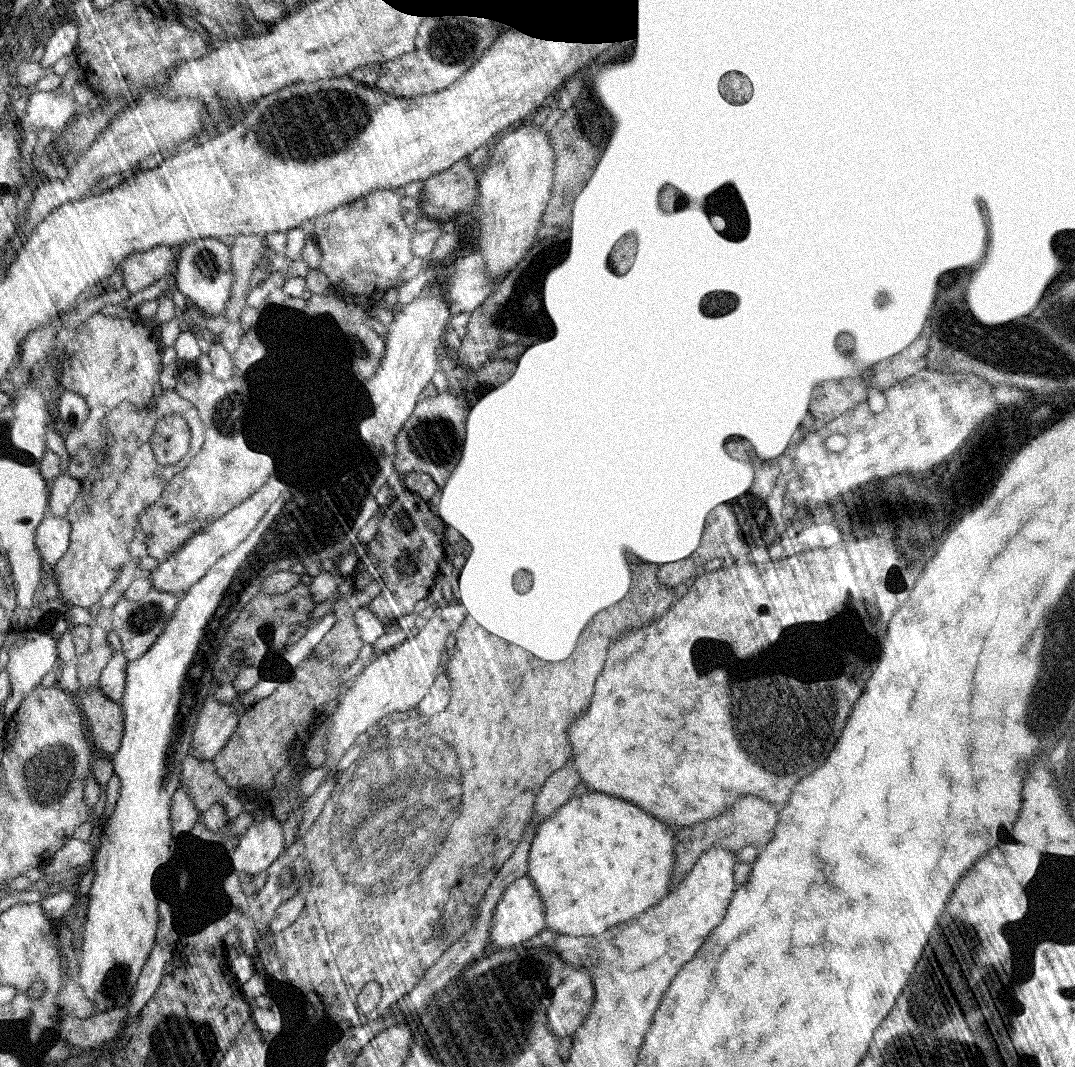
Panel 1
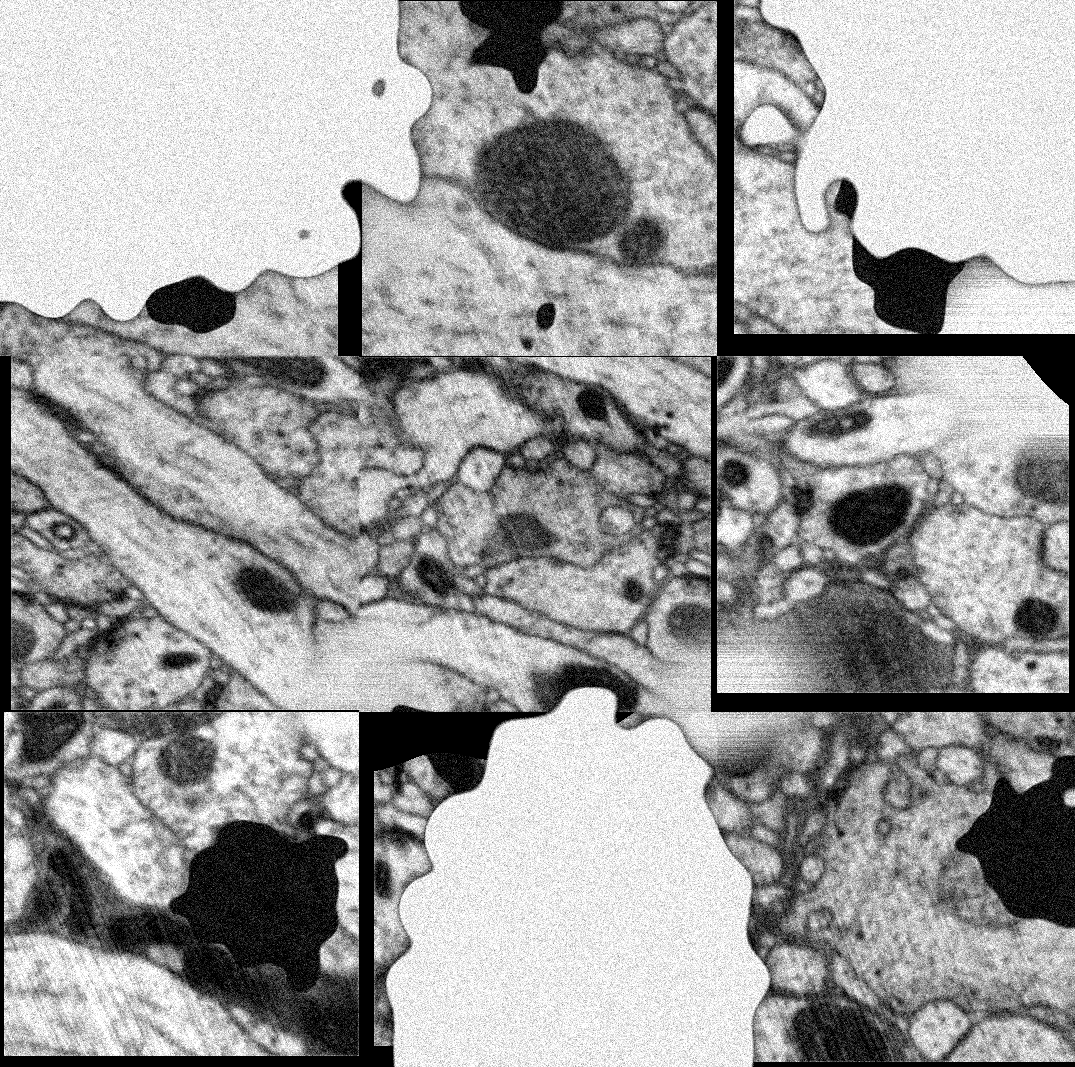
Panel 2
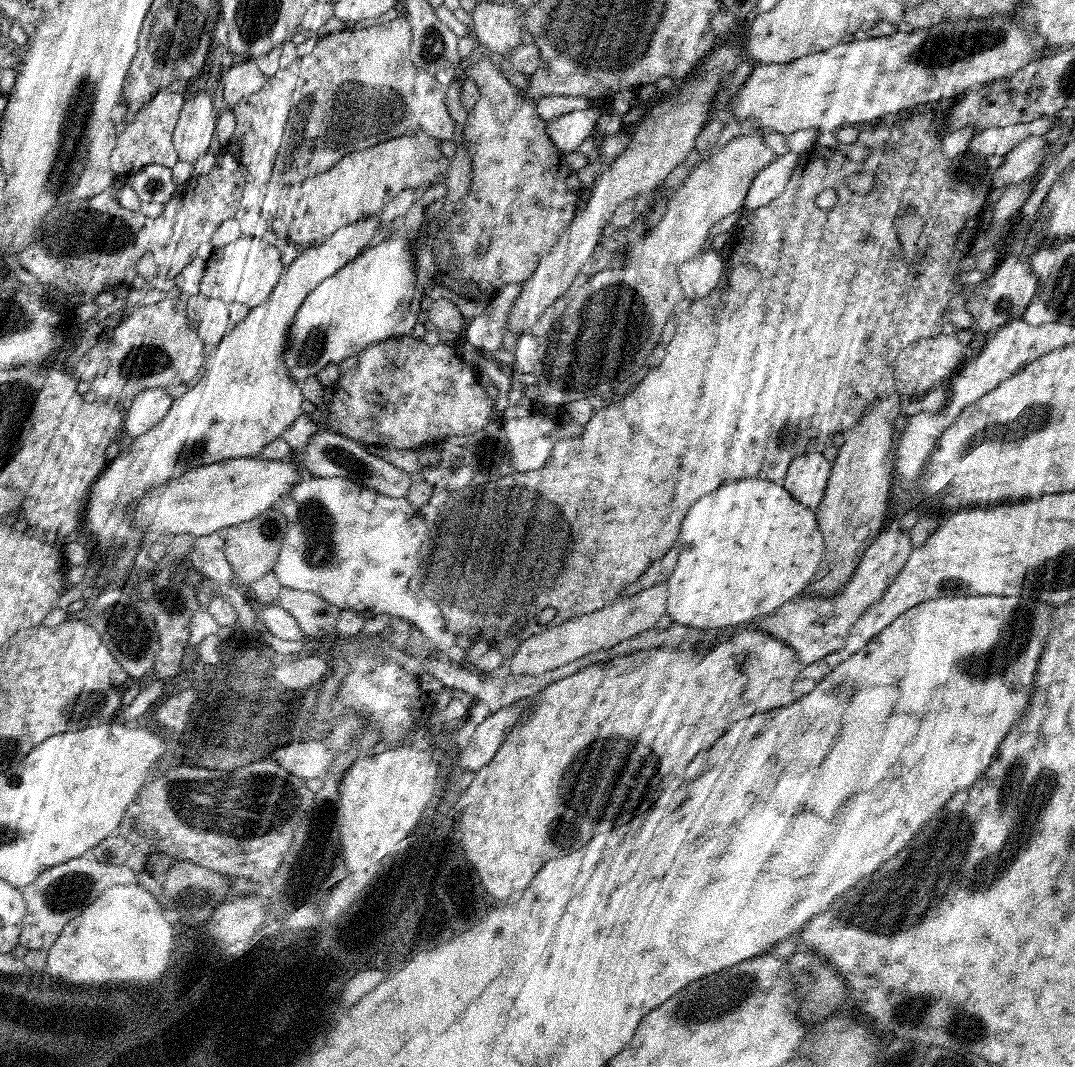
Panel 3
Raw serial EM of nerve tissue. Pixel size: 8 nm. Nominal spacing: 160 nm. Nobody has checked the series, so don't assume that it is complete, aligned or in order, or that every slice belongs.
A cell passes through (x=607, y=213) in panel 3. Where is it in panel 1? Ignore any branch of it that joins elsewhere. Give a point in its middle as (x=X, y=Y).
(x=205, y=790)

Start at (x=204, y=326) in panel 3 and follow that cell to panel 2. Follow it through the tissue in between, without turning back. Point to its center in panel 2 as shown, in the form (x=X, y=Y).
(x=66, y=672)

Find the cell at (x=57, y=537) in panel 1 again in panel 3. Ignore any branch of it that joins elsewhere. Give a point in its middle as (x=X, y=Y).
(x=372, y=1)

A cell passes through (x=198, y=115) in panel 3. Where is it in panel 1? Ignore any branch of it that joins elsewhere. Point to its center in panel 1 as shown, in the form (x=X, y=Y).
(x=143, y=269)

